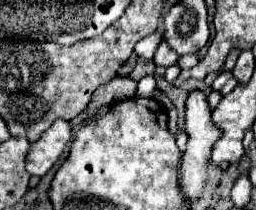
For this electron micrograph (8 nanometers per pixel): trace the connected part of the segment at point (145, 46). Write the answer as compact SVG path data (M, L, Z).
M151 34L151 36L143 38L141 42L137 42L135 52L137 52L141 58L145 58L147 62L151 62L151 60L153 60L153 54L155 54L155 50L157 50L157 46L159 46L161 40L163 40L163 38L161 38L159 34Z

